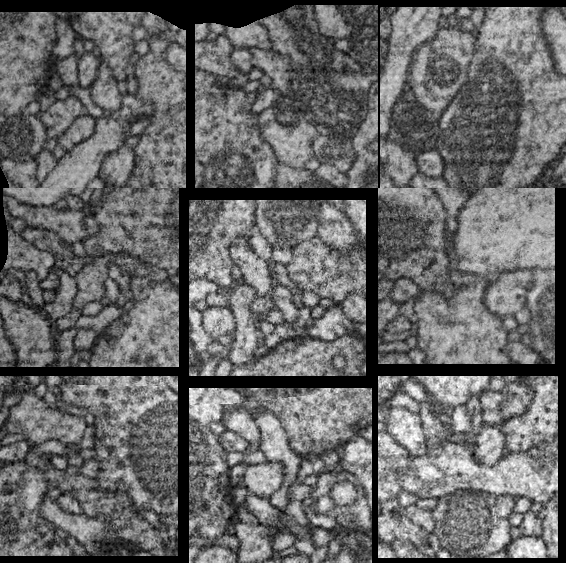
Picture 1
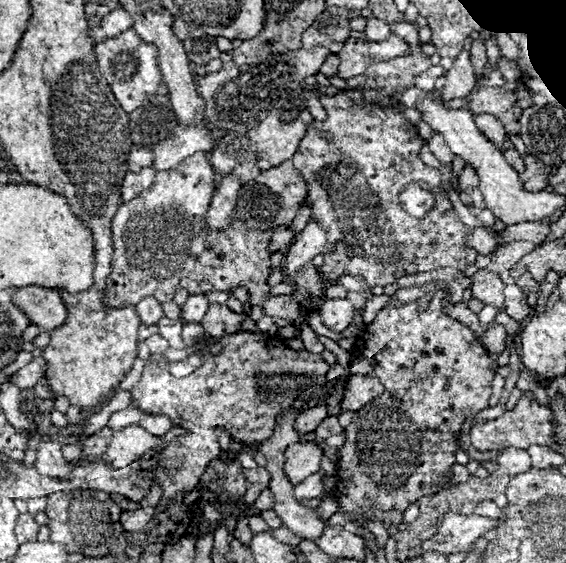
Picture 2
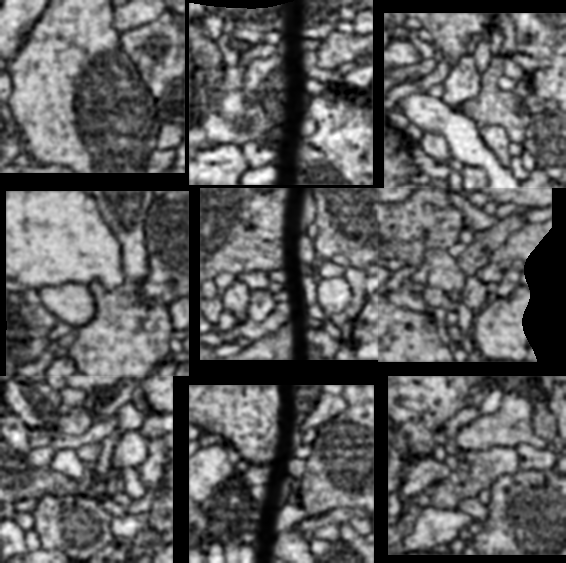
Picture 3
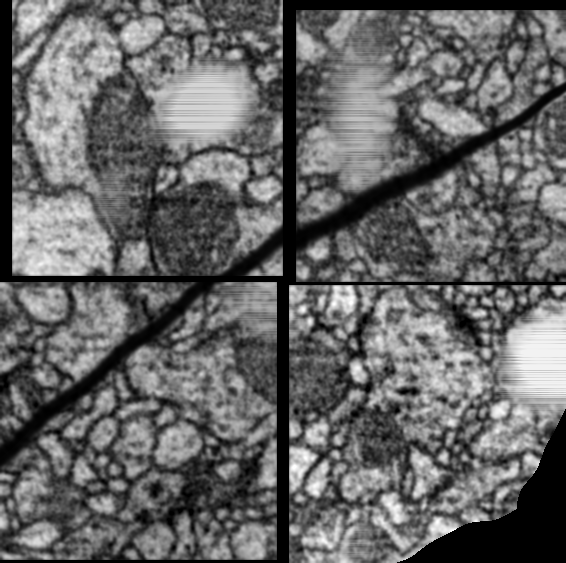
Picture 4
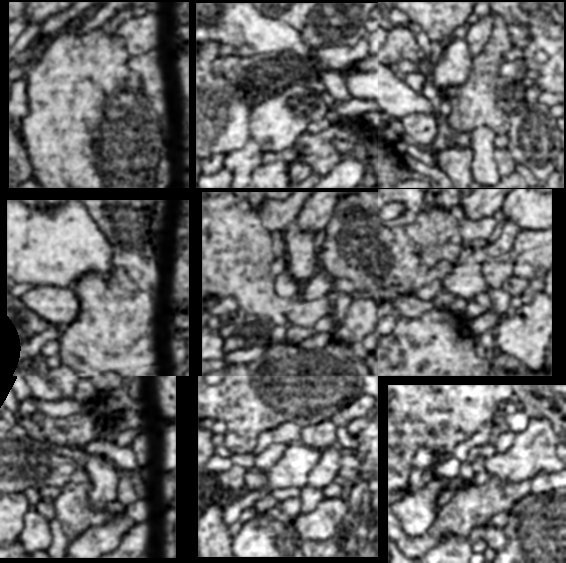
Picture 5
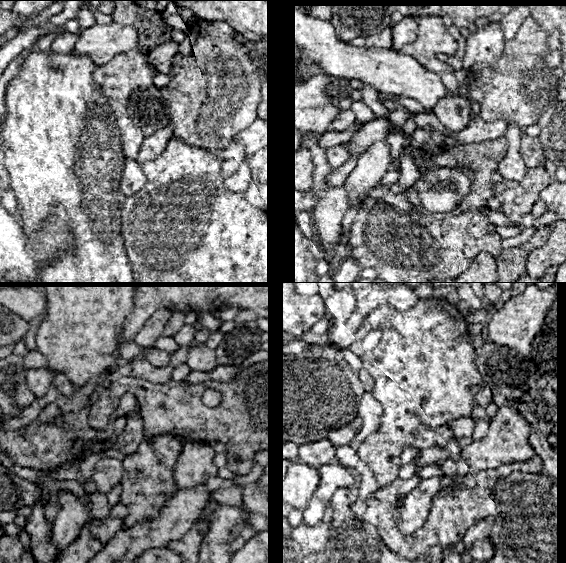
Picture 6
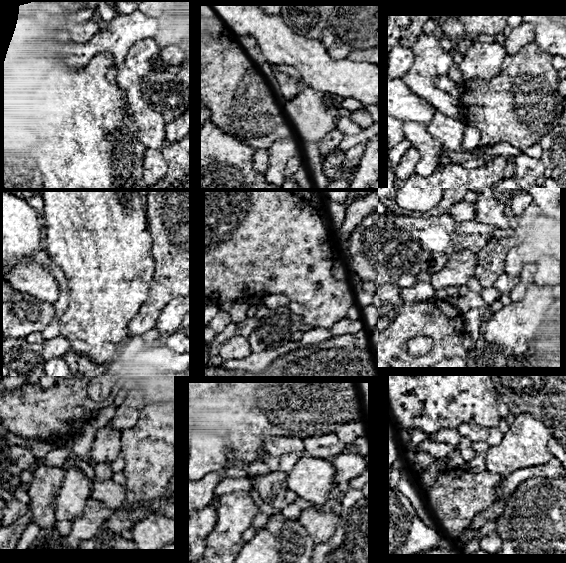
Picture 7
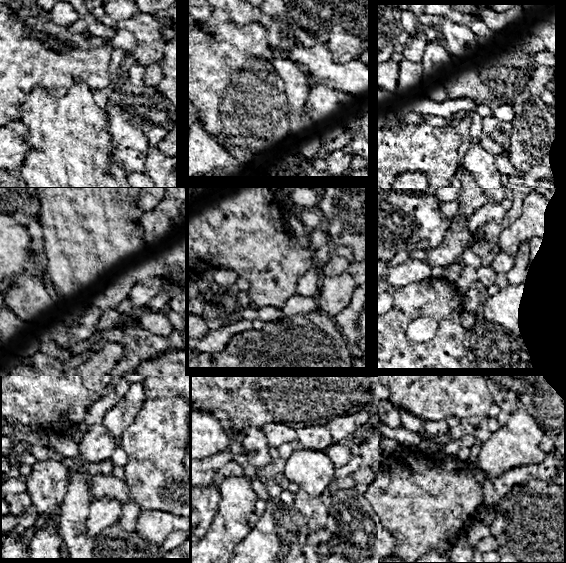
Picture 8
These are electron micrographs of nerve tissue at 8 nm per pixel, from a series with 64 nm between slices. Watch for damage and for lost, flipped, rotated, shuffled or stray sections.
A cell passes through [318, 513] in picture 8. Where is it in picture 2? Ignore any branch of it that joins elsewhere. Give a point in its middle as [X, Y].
[335, 541]

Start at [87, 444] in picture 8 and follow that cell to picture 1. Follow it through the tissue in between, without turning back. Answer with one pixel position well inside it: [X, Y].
[406, 430]

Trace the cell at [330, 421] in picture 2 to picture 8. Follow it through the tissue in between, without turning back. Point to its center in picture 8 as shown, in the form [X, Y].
[318, 438]

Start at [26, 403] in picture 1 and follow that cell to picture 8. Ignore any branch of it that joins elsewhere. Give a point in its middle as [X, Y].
[517, 445]

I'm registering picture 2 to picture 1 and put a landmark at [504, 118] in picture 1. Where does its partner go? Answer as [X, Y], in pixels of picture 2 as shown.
[63, 116]

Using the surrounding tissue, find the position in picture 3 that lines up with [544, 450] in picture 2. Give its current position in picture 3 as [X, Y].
[530, 446]

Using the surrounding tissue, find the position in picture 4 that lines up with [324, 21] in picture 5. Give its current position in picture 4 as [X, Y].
[365, 38]

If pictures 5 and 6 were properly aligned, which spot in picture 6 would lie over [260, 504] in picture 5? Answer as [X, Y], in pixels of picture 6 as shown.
[255, 525]

